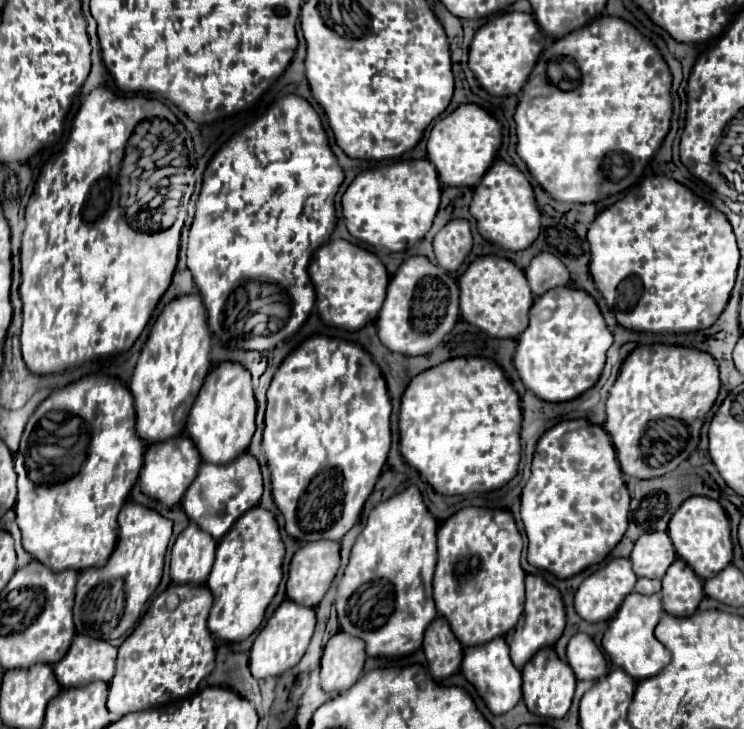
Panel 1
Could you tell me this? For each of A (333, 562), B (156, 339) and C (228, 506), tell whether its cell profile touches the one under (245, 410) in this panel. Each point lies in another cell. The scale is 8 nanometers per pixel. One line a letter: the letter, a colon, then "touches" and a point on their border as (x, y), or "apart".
A: apart
B: touches (195, 399)
C: touches (226, 462)

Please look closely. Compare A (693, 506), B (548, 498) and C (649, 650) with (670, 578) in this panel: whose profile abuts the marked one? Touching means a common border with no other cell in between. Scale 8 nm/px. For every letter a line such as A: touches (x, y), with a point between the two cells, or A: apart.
A: touches (691, 568)
B: apart
C: touches (661, 602)

